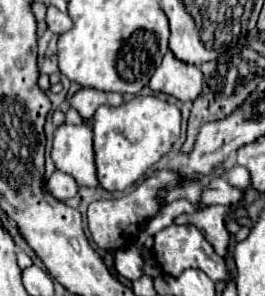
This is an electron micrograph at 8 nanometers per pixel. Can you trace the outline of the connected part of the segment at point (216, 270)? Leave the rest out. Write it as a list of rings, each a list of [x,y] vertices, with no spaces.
[[[173,224],[165,230],[161,230],[159,234],[154,236],[154,259],[161,266],[162,273],[169,276],[179,276],[183,270],[197,266],[199,270],[203,270],[211,280],[227,280],[227,266],[223,262],[223,258],[219,258],[213,250],[213,246],[203,240],[203,234],[199,232],[197,226],[193,224]]]

